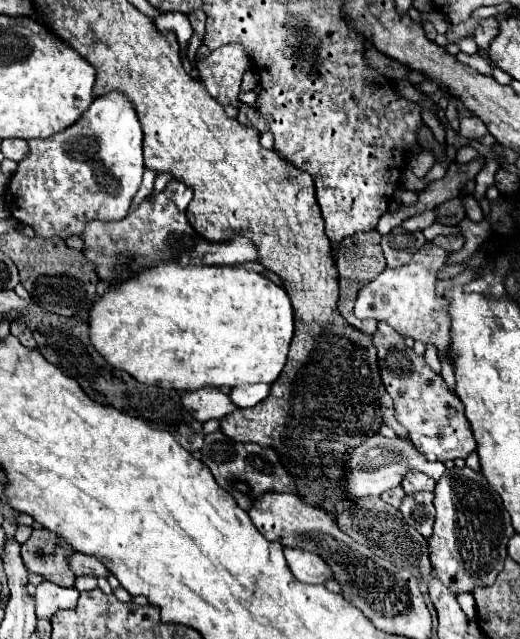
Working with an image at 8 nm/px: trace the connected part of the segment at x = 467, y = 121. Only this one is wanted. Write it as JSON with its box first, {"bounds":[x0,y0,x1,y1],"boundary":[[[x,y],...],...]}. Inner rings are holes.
{"bounds":[458,116,488,140],"boundary":[[[468,116],[468,118],[460,118],[460,130],[458,130],[458,136],[464,136],[468,140],[478,140],[482,136],[486,136],[488,130],[486,126],[482,124],[480,118],[476,116]]]}

